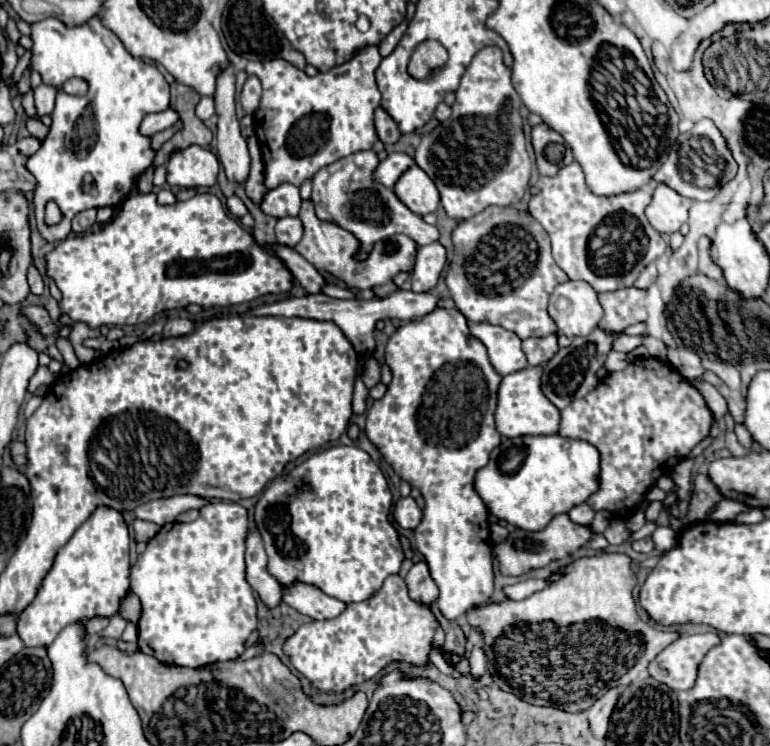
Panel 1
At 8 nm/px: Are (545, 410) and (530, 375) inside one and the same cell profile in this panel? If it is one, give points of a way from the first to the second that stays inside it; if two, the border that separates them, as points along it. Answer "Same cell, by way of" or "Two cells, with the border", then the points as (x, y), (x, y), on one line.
Same cell, by way of (544, 407)

